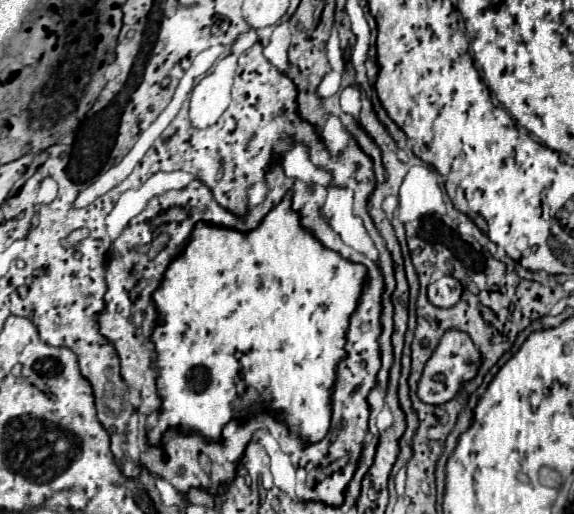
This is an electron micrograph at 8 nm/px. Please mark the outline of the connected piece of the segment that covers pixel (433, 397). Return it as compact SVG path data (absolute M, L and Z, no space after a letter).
M448 330L424 366L424 372L422 372L422 378L418 382L418 390L416 390L418 398L424 404L444 404L444 402L452 400L456 396L460 384L464 380L470 380L476 376L478 364L480 364L480 352L472 344L470 336L466 332L460 332L460 330Z

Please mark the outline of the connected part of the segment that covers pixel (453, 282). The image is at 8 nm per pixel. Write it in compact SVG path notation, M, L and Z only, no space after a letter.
M442 276L440 280L428 286L428 300L440 308L454 306L460 300L460 296L462 296L462 284L452 276Z

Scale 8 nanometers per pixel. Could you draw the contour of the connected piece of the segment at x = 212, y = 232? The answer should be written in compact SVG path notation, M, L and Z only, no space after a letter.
M286 194L286 198L272 210L268 212L268 216L260 222L260 226L248 234L240 234L236 230L228 230L228 228L218 228L218 226L208 226L208 224L196 224L190 244L186 246L186 250L182 252L180 258L176 258L166 274L164 274L164 282L160 284L160 288L154 292L154 304L158 308L160 318L164 320L162 326L154 328L152 340L158 352L158 392L162 396L162 406L164 410L158 414L158 422L154 428L148 430L148 440L150 444L158 444L162 434L168 430L168 426L174 428L184 428L184 430L196 430L206 438L218 440L222 434L222 428L226 422L230 422L232 418L240 418L240 414L252 414L260 408L260 404L268 404L272 410L284 410L284 414L280 414L280 418L286 420L286 424L290 426L292 432L298 432L304 440L308 442L318 442L326 436L328 426L330 426L330 394L332 394L332 384L336 380L336 364L346 356L344 352L344 334L348 330L348 318L354 312L360 292L362 292L362 284L366 278L366 266L362 264L354 264L344 260L338 252L324 248L310 232L306 232L300 222L298 222L298 214L290 208L290 194Z

